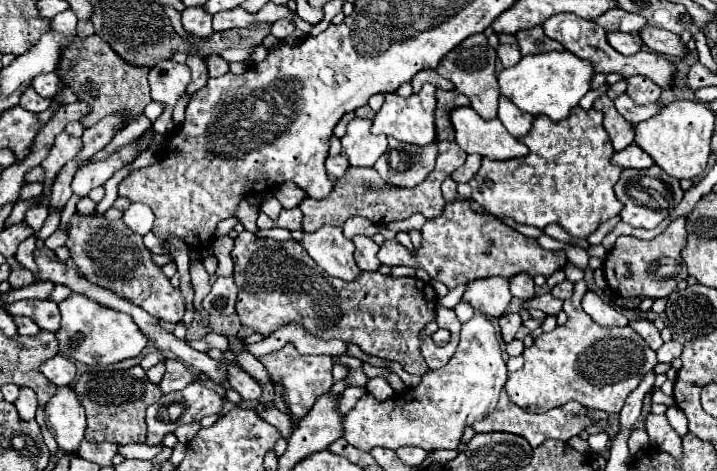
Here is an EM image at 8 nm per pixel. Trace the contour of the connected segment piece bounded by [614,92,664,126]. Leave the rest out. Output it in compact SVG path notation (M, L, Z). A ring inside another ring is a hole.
M622 92L622 94L614 100L614 104L616 104L618 112L620 112L628 122L632 122L634 126L636 126L638 122L642 122L642 120L648 120L648 118L656 116L656 114L664 108L664 104L658 104L658 102L656 102L656 104L648 104L648 106L636 106L626 92Z

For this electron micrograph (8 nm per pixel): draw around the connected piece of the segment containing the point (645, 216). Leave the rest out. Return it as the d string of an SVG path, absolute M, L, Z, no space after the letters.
M652 166L646 170L622 170L620 180L614 186L618 200L624 204L620 216L622 222L636 226L636 228L656 228L660 222L668 218L668 214L680 204L682 188L680 182L668 176L660 166Z

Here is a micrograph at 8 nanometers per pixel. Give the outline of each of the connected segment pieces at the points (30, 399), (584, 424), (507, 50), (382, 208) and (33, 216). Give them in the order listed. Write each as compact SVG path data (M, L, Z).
M20 388L20 396L14 402L14 406L18 408L18 414L22 420L34 420L36 418L36 408L38 408L38 400L36 394L28 388Z
M500 394L500 402L496 406L496 410L492 414L488 414L488 418L476 422L474 430L476 432L510 432L510 434L520 434L524 436L534 448L538 448L546 438L556 438L566 442L572 436L578 436L580 432L584 432L588 426L592 426L592 418L588 414L588 410L584 406L580 406L578 402L568 402L564 406L558 406L554 410L548 410L544 414L536 414L530 410L524 410L520 406L516 406L514 402L510 402L510 398L506 398L506 394Z
M500 44L496 52L498 52L498 58L500 58L500 62L504 64L504 68L514 66L514 64L520 62L520 58L522 58L518 44Z
M438 142L436 168L428 174L428 178L422 184L418 184L414 188L392 188L380 180L380 176L376 174L374 168L352 168L350 166L346 170L346 174L336 180L328 198L324 198L324 200L304 198L300 202L300 210L304 212L302 230L314 232L322 224L342 226L352 216L364 216L378 226L384 226L384 224L396 222L396 220L406 220L414 212L422 212L430 220L436 214L442 214L444 204L446 204L446 200L442 198L442 192L440 192L440 184L444 182L446 176L450 176L458 166L462 166L466 162L466 156L468 154L460 146L456 146L456 142Z
M46 198L46 202L44 204L40 204L40 206L36 206L36 208L32 208L32 210L28 210L26 212L26 218L24 218L24 222L34 230L34 234L38 234L40 232L40 228L42 228L42 224L44 224L44 220L48 218L48 198Z

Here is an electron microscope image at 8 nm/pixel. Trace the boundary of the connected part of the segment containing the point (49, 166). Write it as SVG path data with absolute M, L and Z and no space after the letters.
M58 134L56 136L56 142L50 150L50 154L46 156L46 160L42 162L42 168L46 170L46 182L44 182L44 188L46 188L46 196L50 198L50 188L52 188L52 180L54 180L54 174L58 174L58 170L68 162L68 160L74 160L82 150L82 138L72 138L68 134Z

